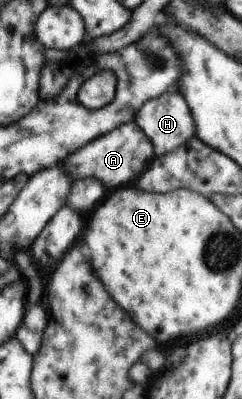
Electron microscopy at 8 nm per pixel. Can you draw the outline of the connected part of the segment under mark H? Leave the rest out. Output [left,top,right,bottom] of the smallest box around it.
[136,93,194,155]

